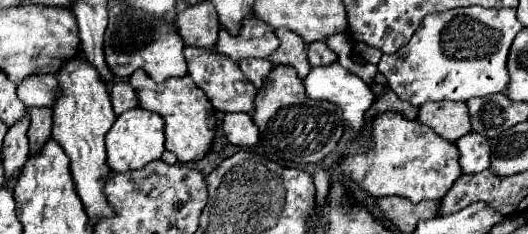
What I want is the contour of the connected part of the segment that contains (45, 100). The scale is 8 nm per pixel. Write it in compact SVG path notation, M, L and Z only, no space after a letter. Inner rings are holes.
M41 74L27 78L17 86L17 94L25 106L53 106L59 82L55 76Z

